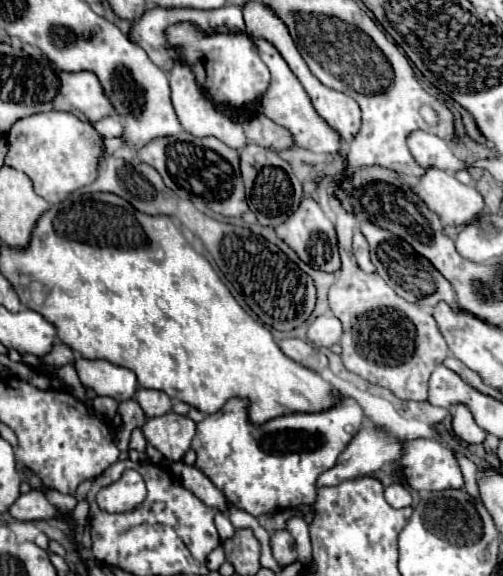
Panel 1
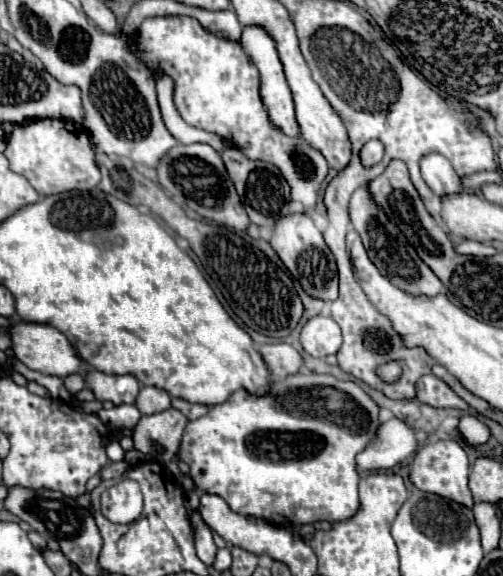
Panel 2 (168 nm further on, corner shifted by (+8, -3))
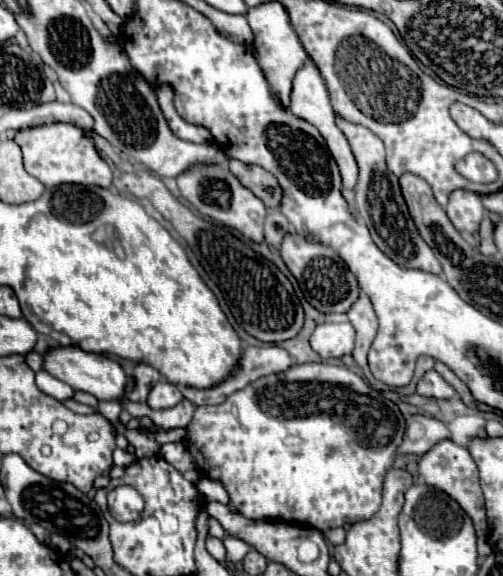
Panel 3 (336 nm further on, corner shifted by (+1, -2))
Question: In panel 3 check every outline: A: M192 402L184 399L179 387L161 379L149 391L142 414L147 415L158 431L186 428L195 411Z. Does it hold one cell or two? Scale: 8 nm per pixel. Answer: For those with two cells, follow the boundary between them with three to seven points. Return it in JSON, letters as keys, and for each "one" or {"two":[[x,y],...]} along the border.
{"A":{"two":[[184,399],[181,399],[171,407],[163,409],[153,409],[147,405],[145,406]]}}

